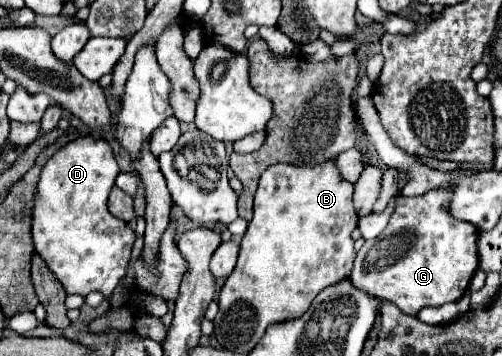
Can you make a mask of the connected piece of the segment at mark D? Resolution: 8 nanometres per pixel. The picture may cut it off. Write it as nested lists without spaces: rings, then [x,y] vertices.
[[[81,136],[59,148],[43,166],[33,202],[33,244],[67,294],[101,292],[111,300],[127,272],[135,232],[107,210],[107,196],[119,174],[117,160],[105,140]]]

